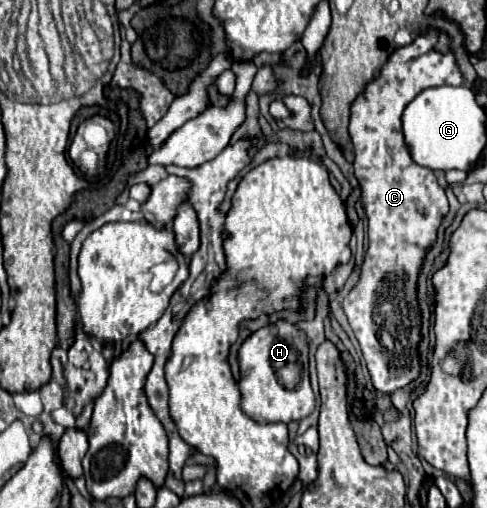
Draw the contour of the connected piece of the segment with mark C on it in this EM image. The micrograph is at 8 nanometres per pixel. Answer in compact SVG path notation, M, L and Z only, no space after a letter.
M427 32L409 46L397 48L379 78L367 84L367 90L351 108L349 134L355 146L353 168L361 186L361 204L367 214L369 246L359 282L343 300L343 310L361 346L373 388L385 396L415 382L421 374L417 280L425 254L437 240L439 224L449 212L445 190L439 186L433 170L415 164L401 126L405 106L419 92L433 86L463 84L453 54L437 54L433 50L437 38L437 32Z

